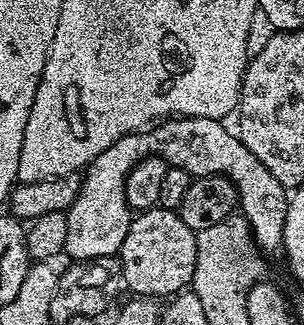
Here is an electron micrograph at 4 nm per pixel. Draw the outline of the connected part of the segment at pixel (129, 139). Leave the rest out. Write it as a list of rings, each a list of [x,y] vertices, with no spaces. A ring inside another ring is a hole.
[[[191,115],[167,117],[132,135],[120,137],[120,141],[108,145],[108,149],[104,149],[104,153],[100,153],[100,157],[96,157],[85,167],[78,185],[76,201],[72,201],[72,205],[65,211],[68,221],[68,237],[64,248],[65,258],[68,257],[67,260],[70,261],[85,261],[118,255],[121,252],[124,237],[128,237],[132,218],[130,206],[122,192],[122,185],[128,181],[128,173],[132,173],[134,166],[149,155],[159,155],[160,158],[166,160],[169,166],[183,167],[191,177],[222,175],[230,180],[238,191],[240,214],[248,221],[254,243],[258,246],[259,251],[263,253],[281,252],[288,202],[287,188],[282,187],[280,181],[276,181],[276,177],[272,177],[272,173],[268,173],[268,169],[264,169],[263,163],[253,153],[248,153],[248,149],[240,142],[237,134],[231,128],[229,131],[225,127],[226,125],[225,122],[206,117],[192,117]]]

